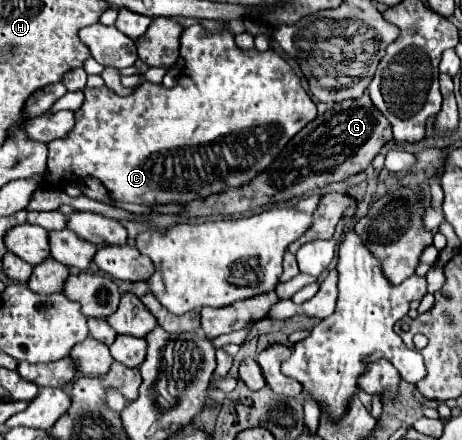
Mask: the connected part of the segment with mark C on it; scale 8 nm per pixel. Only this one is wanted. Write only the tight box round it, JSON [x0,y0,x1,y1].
[47,25,317,205]

